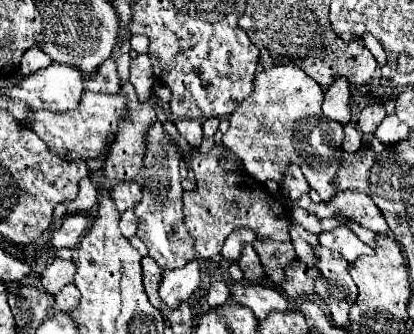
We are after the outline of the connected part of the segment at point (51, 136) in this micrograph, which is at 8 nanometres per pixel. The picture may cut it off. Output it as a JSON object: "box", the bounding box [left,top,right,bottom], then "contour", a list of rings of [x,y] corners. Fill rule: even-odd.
{"box":[33,92,127,160],"contour":[[[83,92],[81,104],[71,112],[37,110],[33,118],[33,132],[63,160],[87,160],[109,154],[109,138],[117,136],[119,122],[123,118],[127,118],[127,98],[123,98],[123,94]]]}

